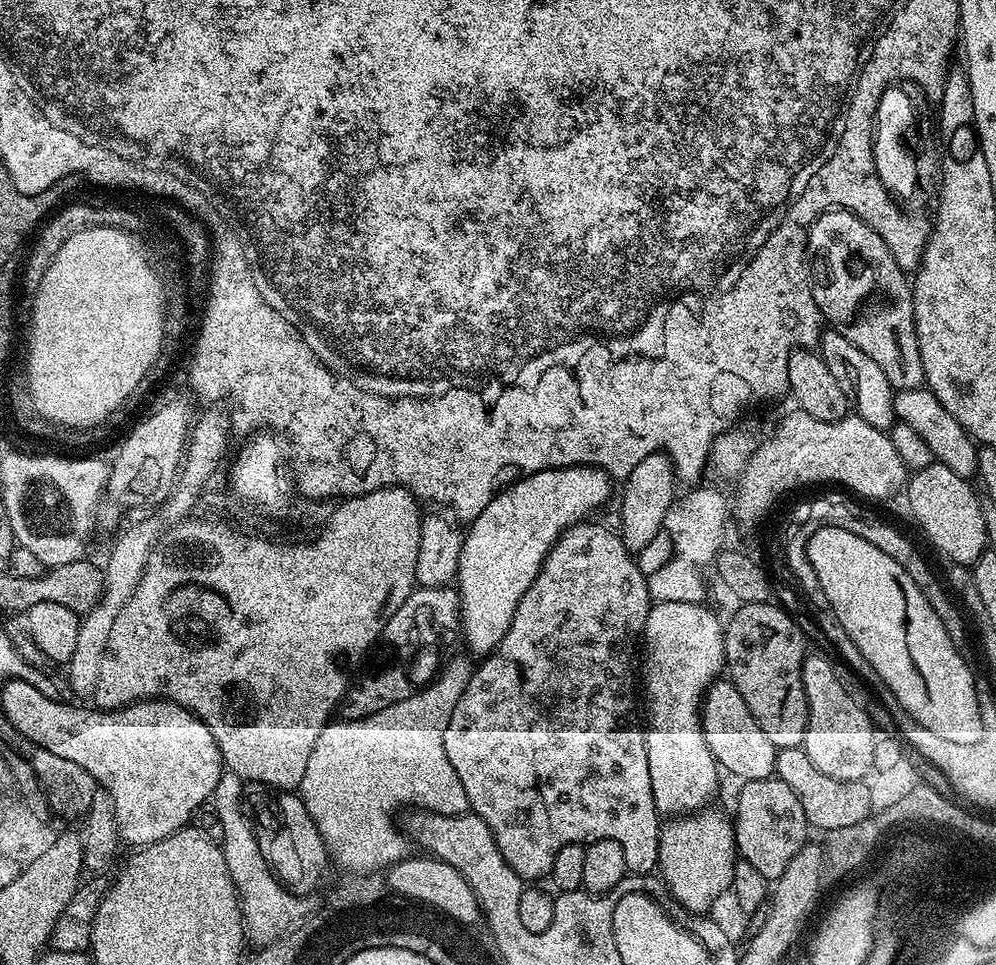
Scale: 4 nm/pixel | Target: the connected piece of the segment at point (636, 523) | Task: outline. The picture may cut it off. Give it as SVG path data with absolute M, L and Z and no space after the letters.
M655 452L634 470L623 481L624 493L620 496L620 528L618 535L624 541L629 552L637 554L644 546L651 542L656 534L664 531L664 519L670 509L674 497L677 495L678 481L672 466L672 459L663 452Z

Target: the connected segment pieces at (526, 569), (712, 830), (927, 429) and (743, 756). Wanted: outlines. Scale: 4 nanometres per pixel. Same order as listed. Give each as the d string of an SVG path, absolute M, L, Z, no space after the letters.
M588 464L525 474L500 489L482 514L467 525L454 584L460 593L459 627L464 628L467 651L473 657L483 658L498 647L506 630L510 630L522 594L538 578L556 539L567 528L587 521L595 508L602 507L612 496L612 484L613 477Z
M705 806L695 814L685 814L669 819L660 829L659 875L664 875L664 884L672 891L672 896L688 912L707 913L720 894L727 891L732 883L732 871L738 859L736 851L736 830L728 820L712 806Z
M926 386L918 388L905 388L897 391L894 395L894 414L899 423L910 426L930 446L930 454L937 464L950 466L954 474L965 478L972 478L977 475L976 457L978 455L978 445L968 431L938 402L938 398Z
M720 678L708 684L702 696L702 703L699 705L700 725L706 738L706 746L710 746L710 754L716 759L717 765L724 768L732 776L737 776L737 781L757 780L758 778L770 778L776 770L776 754L778 749L770 738L766 738L762 726L754 722L754 714L750 714L750 706L742 702L742 694L738 694L736 687L732 685L731 679Z

